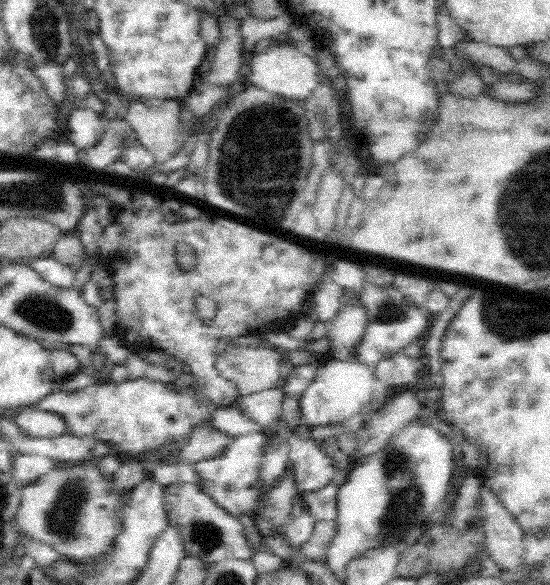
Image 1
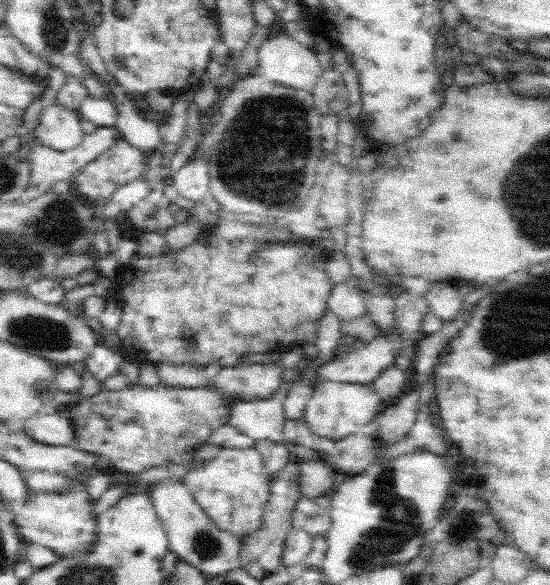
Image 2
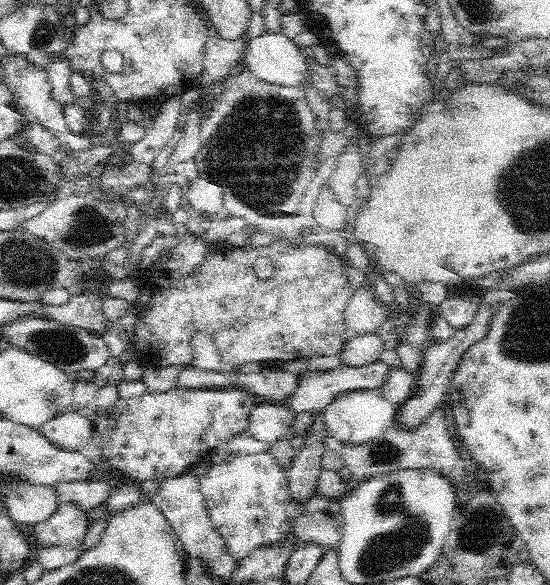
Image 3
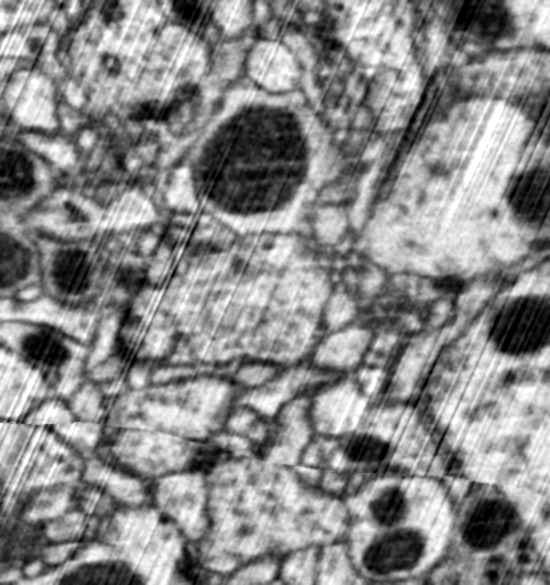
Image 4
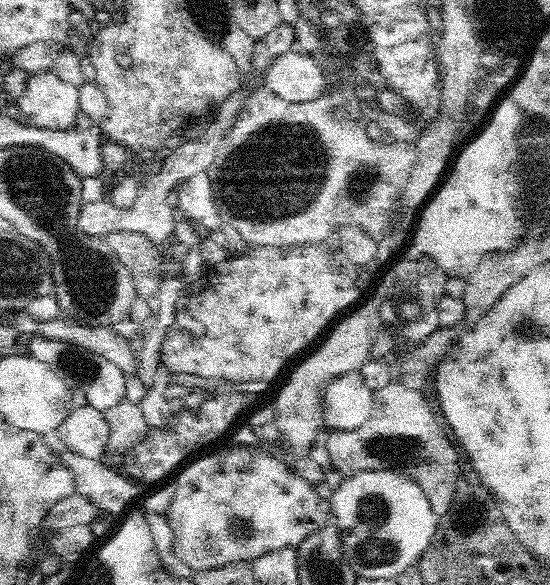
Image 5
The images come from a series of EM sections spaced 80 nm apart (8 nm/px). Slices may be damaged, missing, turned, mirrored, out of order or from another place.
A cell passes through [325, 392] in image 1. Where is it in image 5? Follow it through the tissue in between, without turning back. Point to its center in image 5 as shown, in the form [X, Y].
[348, 402]

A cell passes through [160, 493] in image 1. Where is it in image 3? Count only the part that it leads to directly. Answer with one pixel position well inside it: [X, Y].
[137, 572]

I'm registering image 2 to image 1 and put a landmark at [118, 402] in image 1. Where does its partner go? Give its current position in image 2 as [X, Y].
[116, 411]

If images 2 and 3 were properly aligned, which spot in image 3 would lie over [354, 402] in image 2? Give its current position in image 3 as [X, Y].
[366, 407]

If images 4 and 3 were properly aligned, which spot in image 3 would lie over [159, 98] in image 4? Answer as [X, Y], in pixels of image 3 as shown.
[161, 95]

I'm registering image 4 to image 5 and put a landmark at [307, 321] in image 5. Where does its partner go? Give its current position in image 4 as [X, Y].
[278, 306]

